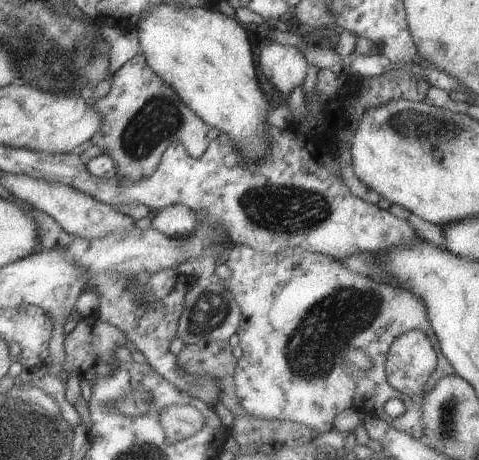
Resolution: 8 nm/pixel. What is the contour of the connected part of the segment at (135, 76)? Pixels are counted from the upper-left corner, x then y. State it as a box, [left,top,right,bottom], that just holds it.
[89,53,220,181]

